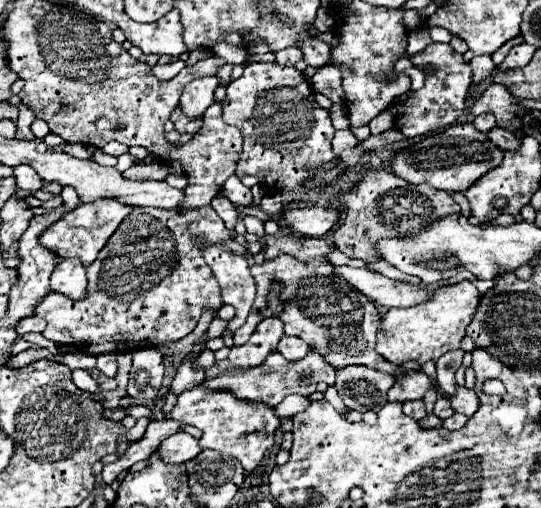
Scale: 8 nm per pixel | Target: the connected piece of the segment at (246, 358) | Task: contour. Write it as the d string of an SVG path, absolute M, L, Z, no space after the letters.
M272 316L262 320L246 344L232 346L230 356L226 360L214 362L214 366L206 370L206 378L216 378L218 374L230 372L234 368L260 366L266 360L266 356L278 348L282 334L284 334L284 324L280 318Z

